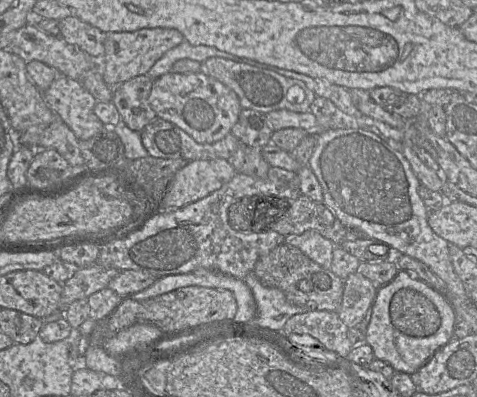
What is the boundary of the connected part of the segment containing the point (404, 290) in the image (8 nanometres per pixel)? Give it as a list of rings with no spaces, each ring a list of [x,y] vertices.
[[[400,273],[394,282],[381,289],[375,296],[372,317],[366,331],[366,343],[372,348],[376,359],[388,363],[395,372],[412,375],[431,359],[436,350],[452,340],[455,322],[454,308],[435,289],[405,273]]]

